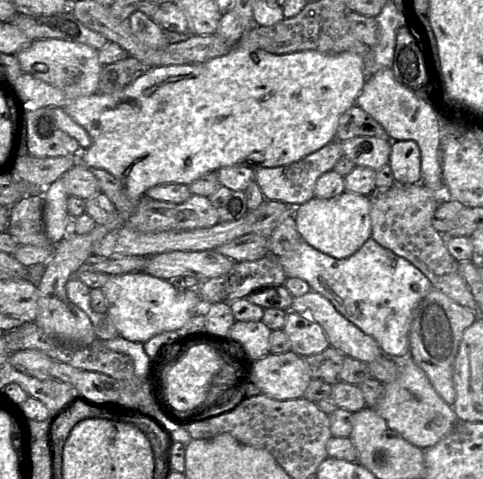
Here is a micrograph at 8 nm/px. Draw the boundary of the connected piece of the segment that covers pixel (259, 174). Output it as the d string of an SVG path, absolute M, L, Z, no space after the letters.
M334 140L297 162L278 167L257 169L255 180L265 199L280 201L292 207L297 207L315 196L315 185L318 178L325 172L332 170L342 156L344 156L342 143Z

